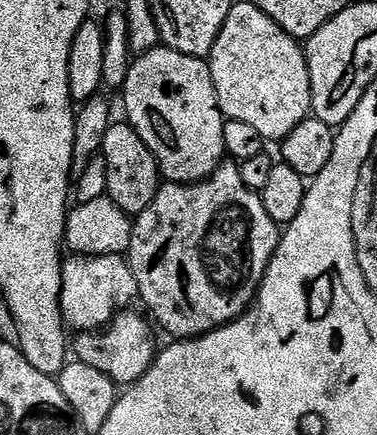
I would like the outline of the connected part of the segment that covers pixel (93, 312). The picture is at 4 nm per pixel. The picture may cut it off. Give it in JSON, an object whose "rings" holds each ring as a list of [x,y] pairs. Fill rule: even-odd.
{"rings":[[[72,254],[63,261],[60,313],[65,325],[73,333],[88,334],[93,330],[103,329],[112,323],[117,313],[131,305],[128,304],[131,300],[136,299],[134,274],[123,255],[82,256]]]}

